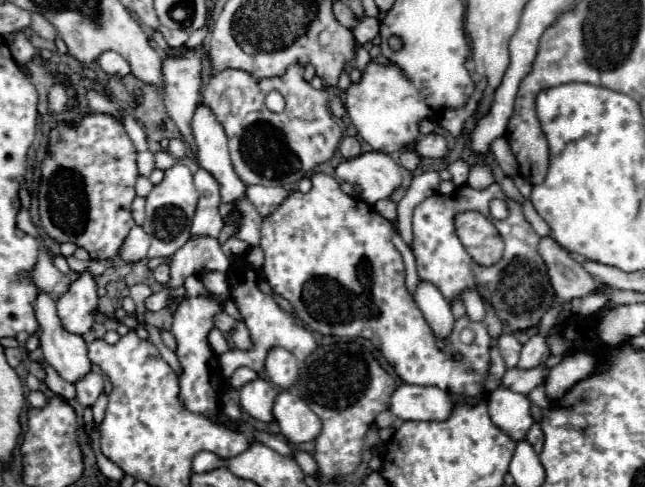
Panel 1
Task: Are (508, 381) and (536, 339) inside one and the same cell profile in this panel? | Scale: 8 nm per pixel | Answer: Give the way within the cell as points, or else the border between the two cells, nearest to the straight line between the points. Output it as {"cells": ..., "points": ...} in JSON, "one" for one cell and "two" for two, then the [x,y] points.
{"cells":"two","points":[[517,366],[519,369],[527,370],[534,369],[535,367],[544,364]]}

